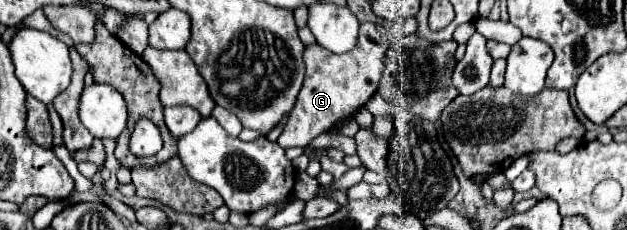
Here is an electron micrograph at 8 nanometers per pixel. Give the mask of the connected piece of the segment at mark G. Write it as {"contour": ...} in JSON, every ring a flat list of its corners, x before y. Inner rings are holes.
{"contour":[[363,23,359,27,359,43,349,53,337,55,319,47,317,43,305,49,305,81,297,95,297,103,289,115,289,123,279,135,281,147,305,147,313,137,327,133,333,125,349,119,369,97,377,91,383,73,383,59,389,47,385,29,375,23]]}

